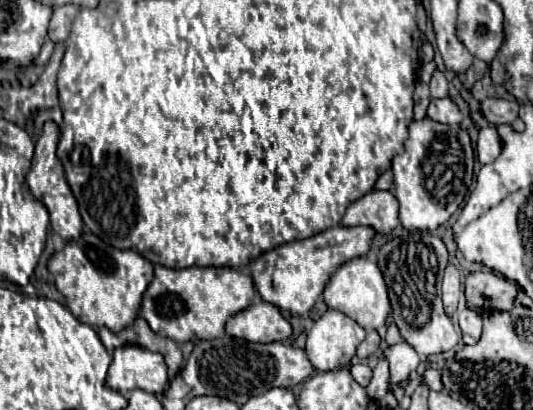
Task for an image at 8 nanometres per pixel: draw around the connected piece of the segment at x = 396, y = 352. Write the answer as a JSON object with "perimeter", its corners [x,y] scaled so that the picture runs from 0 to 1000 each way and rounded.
{"perimeter":[[[760,832],[741,837],[741,841],[730,841],[730,846],[719,856],[719,871],[722,871],[726,885],[730,885],[734,929],[737,929],[737,934],[749,934],[749,929],[756,929],[760,920],[767,920],[767,910],[779,905],[782,890],[786,890],[786,866],[782,866],[779,851],[775,851],[771,841],[764,841]]]}

